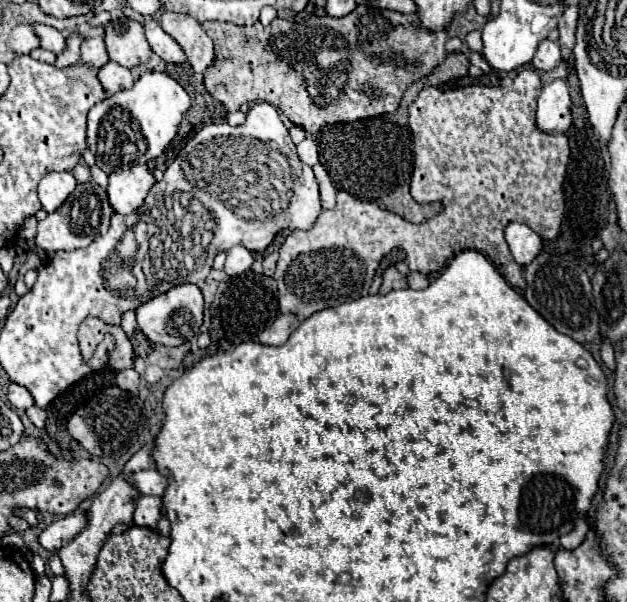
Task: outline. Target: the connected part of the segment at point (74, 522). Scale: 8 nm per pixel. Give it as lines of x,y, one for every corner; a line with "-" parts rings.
68,514
56,522
52,522
50,526
46,526
40,536
38,542
42,548
46,550
58,550
64,544
68,544
82,528
86,526
86,514

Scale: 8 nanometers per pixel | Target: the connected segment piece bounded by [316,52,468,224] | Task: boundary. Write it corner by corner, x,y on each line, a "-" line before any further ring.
460,52
448,54
446,60
438,68
434,68
434,72
410,84
410,88
404,92
402,104
394,114
366,118
352,124
324,126
318,132
316,142
320,146
320,162
334,180
334,186
360,200
374,202
380,208
394,212
412,224
426,222
438,212
442,212
442,204
418,204
408,192
410,172
412,172
412,150
410,150
412,138
408,130
408,106
416,100
422,88
456,80
466,74
466,68
468,68
468,60

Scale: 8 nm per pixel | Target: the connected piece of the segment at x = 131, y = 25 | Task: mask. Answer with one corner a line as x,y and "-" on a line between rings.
126,16
112,18
106,24
104,42
110,60
122,64
124,68
144,64
152,54
152,48
144,36
144,26
136,20
128,20

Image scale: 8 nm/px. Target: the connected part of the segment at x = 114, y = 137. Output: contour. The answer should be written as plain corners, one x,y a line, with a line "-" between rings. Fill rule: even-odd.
144,72
130,90
116,92
96,104
88,114
88,148
96,156
96,166
104,170
106,174
112,174
120,168
130,168
134,164
148,164
150,160
158,158
166,146
172,142
172,138
178,132
178,124
182,122
184,112
190,108
190,96
186,90
170,78
166,72

